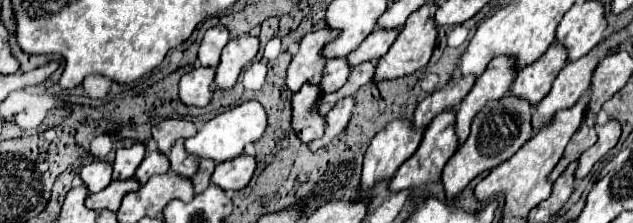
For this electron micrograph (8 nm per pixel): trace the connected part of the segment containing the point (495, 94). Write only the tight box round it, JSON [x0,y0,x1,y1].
[456,56,514,144]

